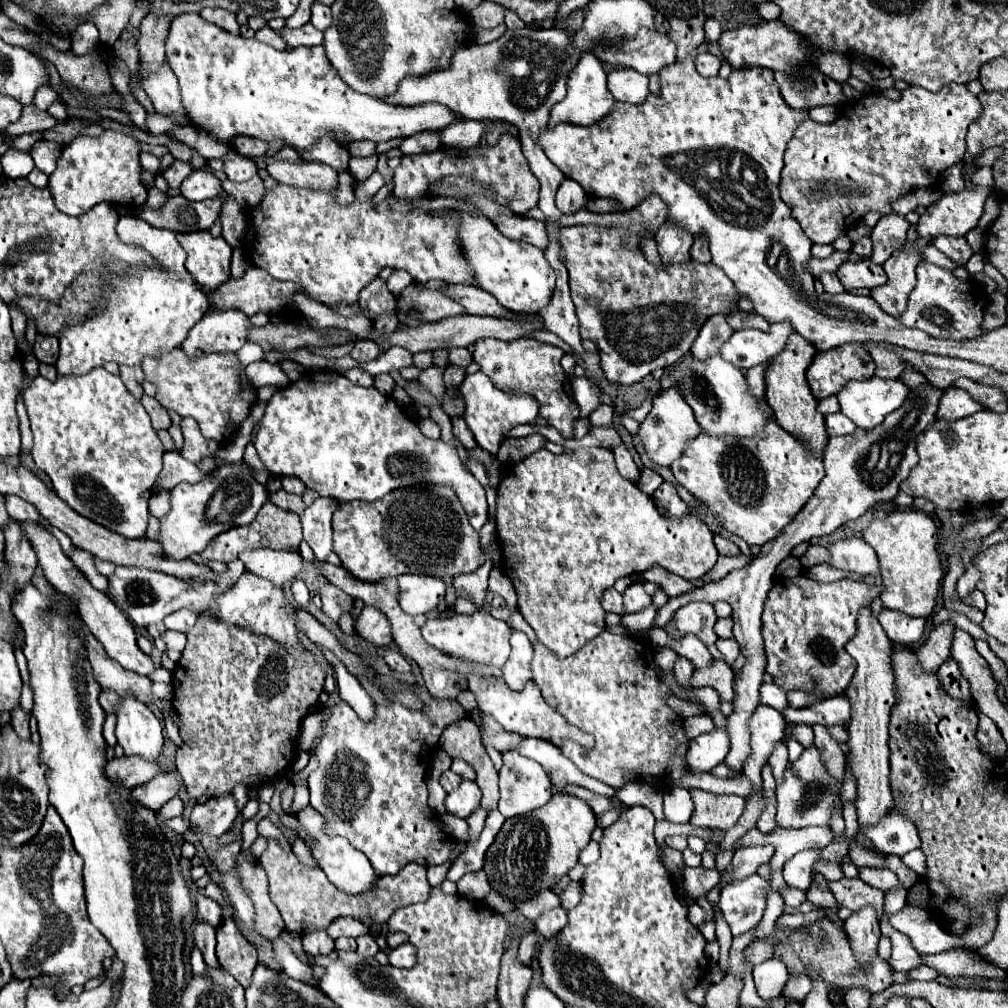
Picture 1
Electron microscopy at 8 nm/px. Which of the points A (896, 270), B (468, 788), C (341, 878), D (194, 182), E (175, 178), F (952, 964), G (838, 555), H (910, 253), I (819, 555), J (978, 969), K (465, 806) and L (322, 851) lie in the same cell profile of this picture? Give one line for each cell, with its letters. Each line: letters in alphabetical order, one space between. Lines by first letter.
A H
B K
C L
D
E
F J
G
I

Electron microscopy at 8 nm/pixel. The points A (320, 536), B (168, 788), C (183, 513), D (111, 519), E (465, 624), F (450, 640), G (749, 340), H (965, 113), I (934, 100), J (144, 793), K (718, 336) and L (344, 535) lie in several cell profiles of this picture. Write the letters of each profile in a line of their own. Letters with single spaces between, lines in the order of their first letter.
A
B J
C
D
E F
G
H I
K
L

